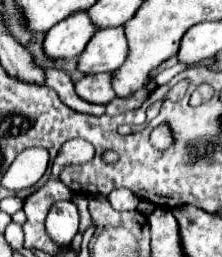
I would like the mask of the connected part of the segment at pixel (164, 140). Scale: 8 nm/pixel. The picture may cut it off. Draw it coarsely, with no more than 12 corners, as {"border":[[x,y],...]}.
{"border":[[167,124],[151,132],[151,144],[159,150],[171,148],[173,132]]}

